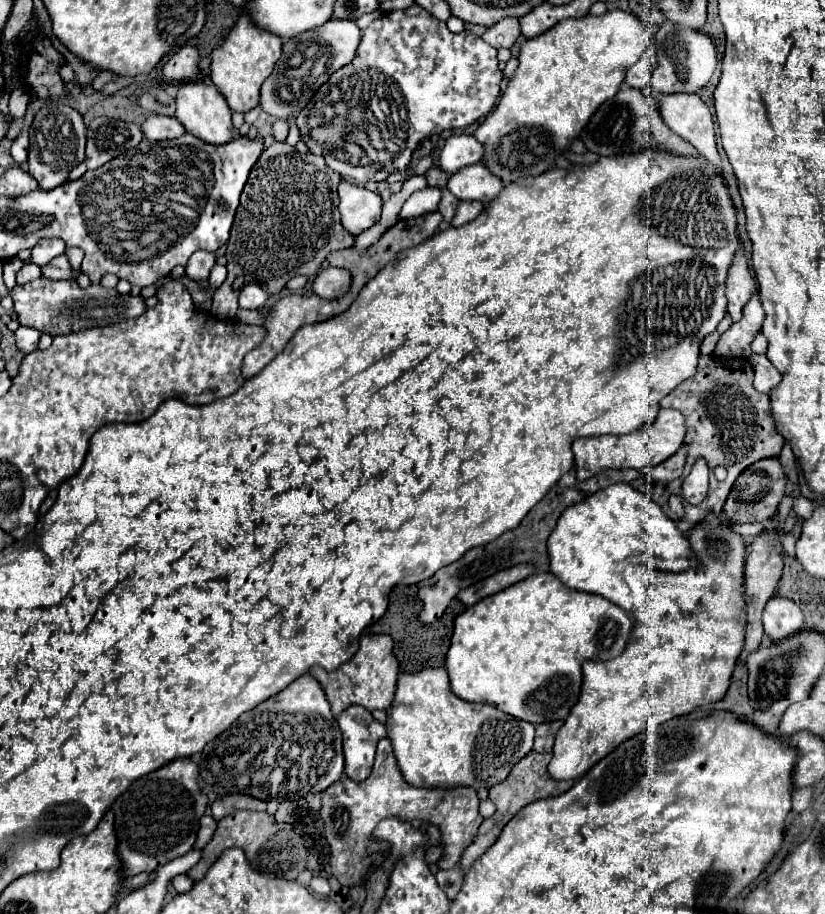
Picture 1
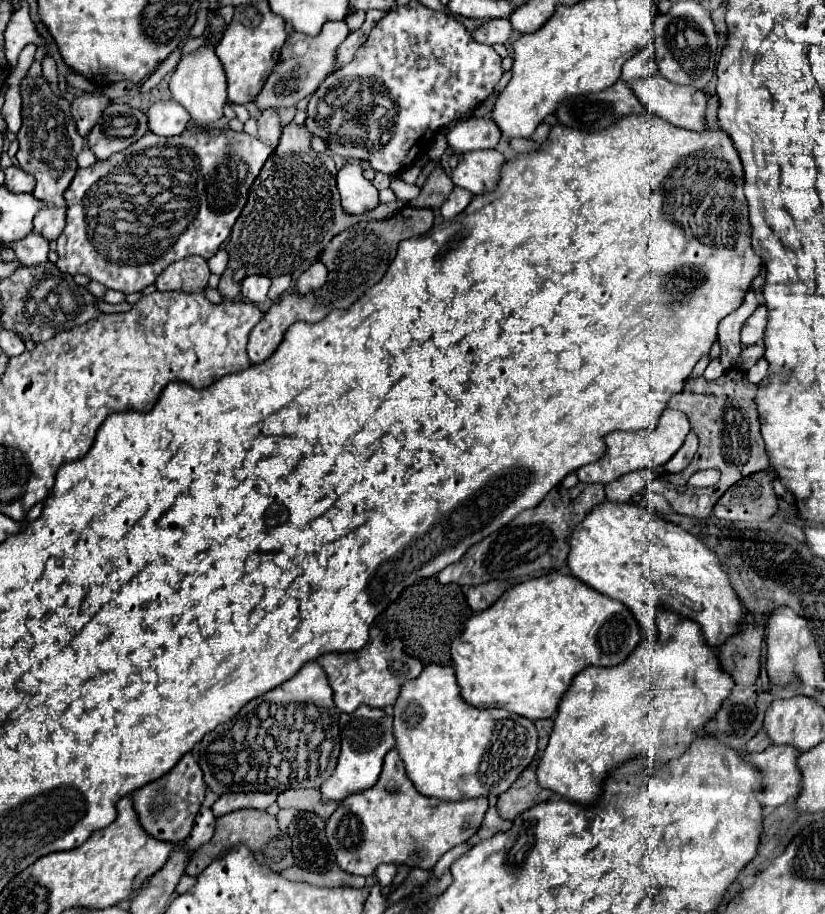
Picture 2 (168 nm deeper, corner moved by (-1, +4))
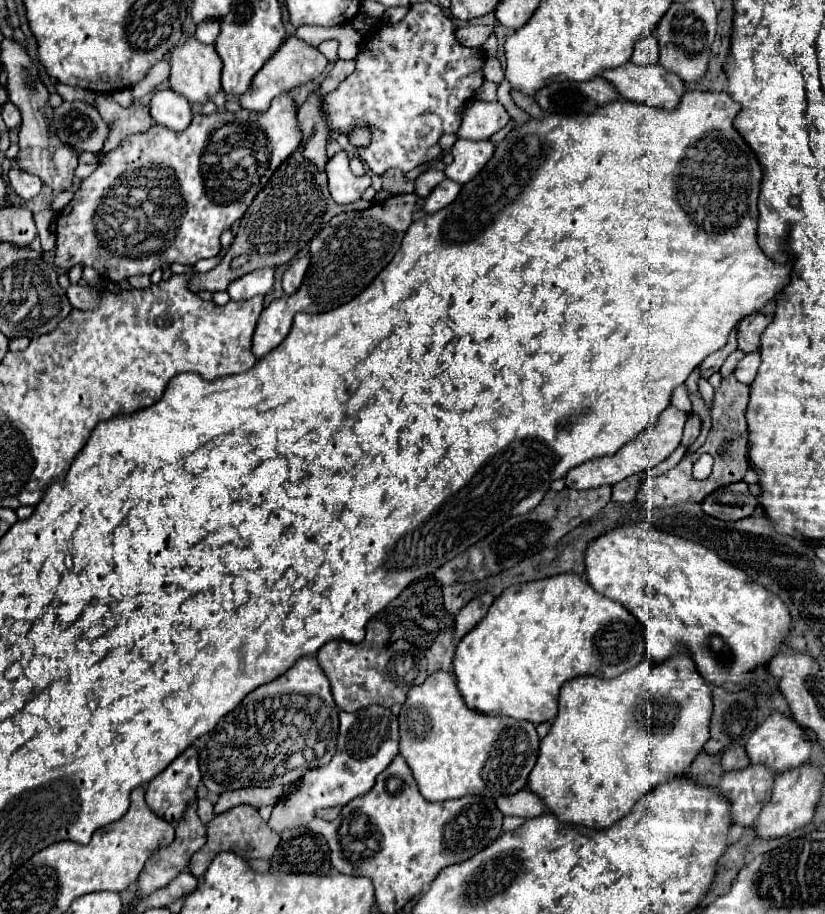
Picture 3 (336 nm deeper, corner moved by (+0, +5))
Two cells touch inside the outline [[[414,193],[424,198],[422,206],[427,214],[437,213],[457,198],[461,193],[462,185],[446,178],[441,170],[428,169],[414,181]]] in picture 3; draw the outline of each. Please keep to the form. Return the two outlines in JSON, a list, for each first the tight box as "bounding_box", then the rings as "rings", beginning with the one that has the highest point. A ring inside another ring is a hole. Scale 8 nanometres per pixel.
[{"bounding_box":[414,169,446,199],"rings":[[[428,169],[414,181],[414,193],[417,194],[417,197],[427,199],[432,190],[436,189],[437,185],[441,185],[445,179],[446,175],[441,170]]]},{"bounding_box":[422,178,461,214],"rings":[[[446,178],[445,181],[441,182],[441,185],[437,185],[436,189],[432,190],[429,197],[424,200],[425,202],[422,207],[427,214],[437,213],[449,206],[461,193],[461,190],[461,184]]]}]

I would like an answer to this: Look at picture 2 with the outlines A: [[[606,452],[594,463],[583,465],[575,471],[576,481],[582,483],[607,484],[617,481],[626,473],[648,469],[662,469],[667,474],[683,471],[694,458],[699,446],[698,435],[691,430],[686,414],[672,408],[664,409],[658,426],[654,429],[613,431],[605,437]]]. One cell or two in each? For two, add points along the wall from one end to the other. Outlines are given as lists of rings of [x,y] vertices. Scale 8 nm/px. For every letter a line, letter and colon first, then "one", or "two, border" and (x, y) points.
A: two, border (690, 429), (676, 452), (662, 468)

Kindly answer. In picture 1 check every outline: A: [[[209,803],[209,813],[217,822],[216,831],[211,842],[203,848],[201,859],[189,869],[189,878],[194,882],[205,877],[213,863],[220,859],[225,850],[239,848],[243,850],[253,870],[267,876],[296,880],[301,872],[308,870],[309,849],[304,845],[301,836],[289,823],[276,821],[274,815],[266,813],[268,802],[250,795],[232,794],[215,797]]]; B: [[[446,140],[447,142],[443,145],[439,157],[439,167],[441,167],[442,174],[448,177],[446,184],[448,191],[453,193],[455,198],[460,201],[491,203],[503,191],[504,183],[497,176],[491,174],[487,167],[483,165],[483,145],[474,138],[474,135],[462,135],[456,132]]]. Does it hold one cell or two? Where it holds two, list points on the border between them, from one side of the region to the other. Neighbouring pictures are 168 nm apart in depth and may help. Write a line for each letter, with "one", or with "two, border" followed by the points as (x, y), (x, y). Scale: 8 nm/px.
A: two, border (265, 812), (239, 809), (217, 822)
B: two, border (481, 162), (477, 161), (463, 166), (448, 177)

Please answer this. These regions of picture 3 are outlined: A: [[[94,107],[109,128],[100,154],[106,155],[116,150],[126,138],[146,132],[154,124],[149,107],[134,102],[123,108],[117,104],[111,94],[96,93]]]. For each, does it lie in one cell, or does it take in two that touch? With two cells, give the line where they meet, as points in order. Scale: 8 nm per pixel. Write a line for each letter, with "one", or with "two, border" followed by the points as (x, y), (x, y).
A: one

